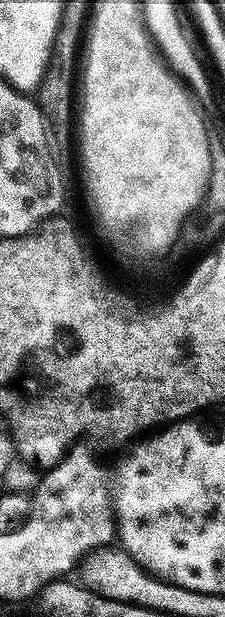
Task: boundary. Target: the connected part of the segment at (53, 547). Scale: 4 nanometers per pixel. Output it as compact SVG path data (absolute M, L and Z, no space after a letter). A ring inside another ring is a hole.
M83 443L72 445L63 460L42 474L38 491L23 523L23 593L29 598L51 581L70 574L67 572L92 549L110 546L117 537L108 482L103 482L102 467Z

